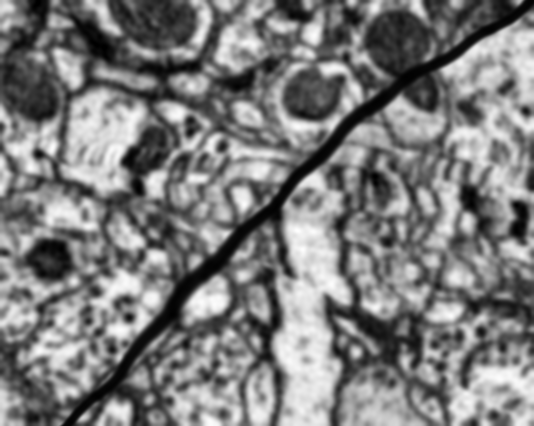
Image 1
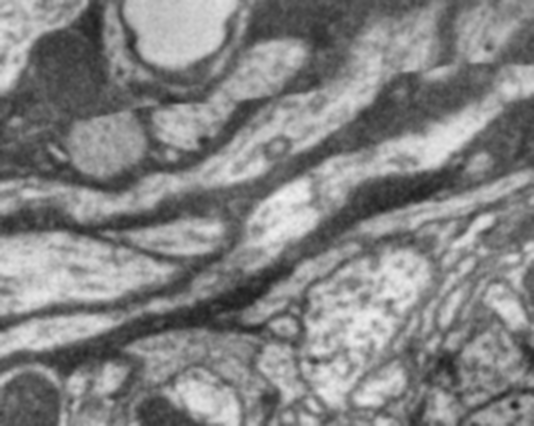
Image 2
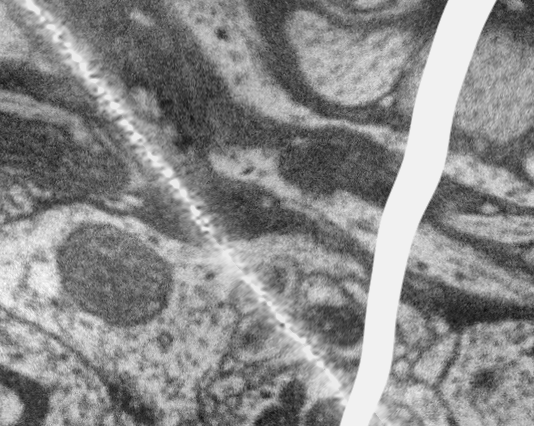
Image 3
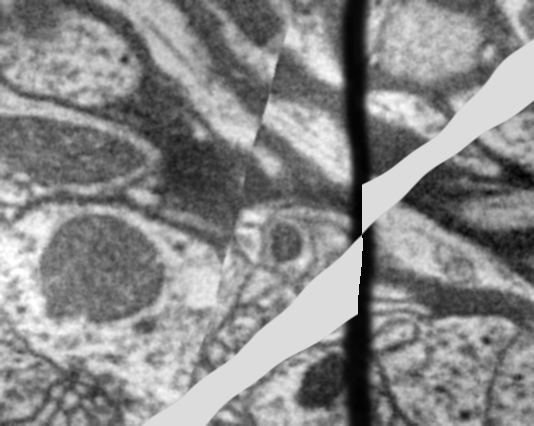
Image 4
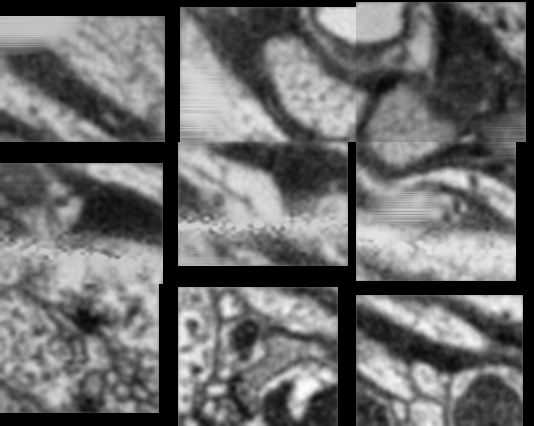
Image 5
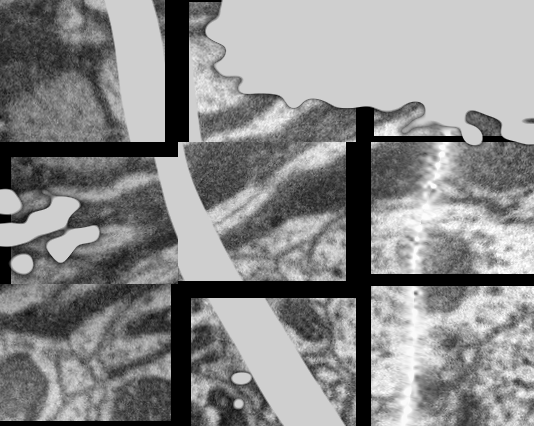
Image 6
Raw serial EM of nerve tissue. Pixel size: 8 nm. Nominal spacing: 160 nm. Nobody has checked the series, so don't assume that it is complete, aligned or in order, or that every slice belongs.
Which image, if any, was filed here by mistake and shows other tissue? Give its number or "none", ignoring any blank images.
1

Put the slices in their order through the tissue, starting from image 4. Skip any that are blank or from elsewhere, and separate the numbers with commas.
4, 3, 6, 5, 2

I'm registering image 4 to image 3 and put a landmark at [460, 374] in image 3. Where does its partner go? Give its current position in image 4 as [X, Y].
[412, 366]

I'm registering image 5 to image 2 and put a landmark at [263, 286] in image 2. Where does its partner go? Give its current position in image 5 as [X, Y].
[251, 254]

